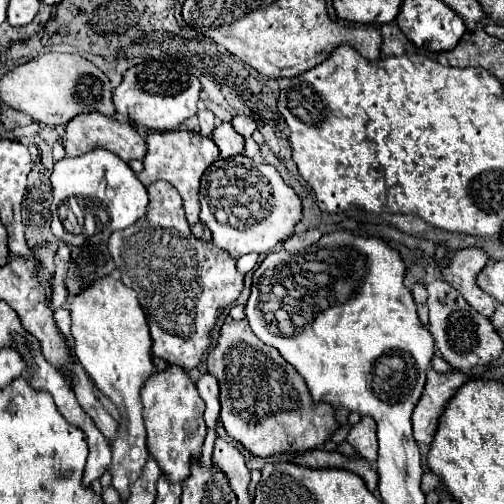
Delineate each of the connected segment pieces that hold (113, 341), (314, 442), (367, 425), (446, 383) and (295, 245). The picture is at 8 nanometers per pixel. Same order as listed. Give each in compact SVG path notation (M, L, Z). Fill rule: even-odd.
M106 276L90 288L84 288L68 304L72 316L72 336L74 336L74 354L82 368L88 372L96 388L108 396L120 410L122 422L116 440L112 440L112 464L108 472L112 474L112 486L118 490L122 502L130 496L130 484L138 480L142 468L148 462L146 448L146 430L142 420L140 388L146 378L154 372L152 364L152 338L148 332L146 316L138 304L136 292L124 286L120 280Z
M226 316L216 346L208 352L206 368L220 384L220 422L230 438L240 442L254 456L276 456L292 450L312 450L322 446L338 422L334 408L326 402L310 400L306 382L280 356L276 348L256 338L248 320L232 320Z
M362 416L360 422L352 426L346 442L352 444L362 458L366 458L368 462L376 462L376 454L378 454L376 422L370 416Z
M430 368L428 380L424 386L424 392L414 408L412 424L414 424L414 440L418 444L430 444L436 434L438 416L446 408L448 400L454 396L454 392L464 384L468 378L462 372L444 372L438 374Z
M310 228L310 230L304 230L304 232L294 232L292 236L288 236L286 240L282 240L282 248L286 252L298 252L302 248L308 248L310 244L316 244L316 240L320 238L322 234L316 230L316 228Z

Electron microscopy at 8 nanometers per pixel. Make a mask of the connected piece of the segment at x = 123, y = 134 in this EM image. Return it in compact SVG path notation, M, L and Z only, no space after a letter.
M100 112L78 114L76 118L72 118L66 124L66 134L64 134L62 146L64 146L68 156L80 156L80 154L86 154L86 152L96 150L96 148L110 150L112 154L120 156L124 162L142 160L146 156L146 142L144 142L144 138L128 122L118 122L118 120L108 118L108 116L100 114Z

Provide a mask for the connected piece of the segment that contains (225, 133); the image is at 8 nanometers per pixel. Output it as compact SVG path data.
M220 122L220 124L214 128L212 140L216 142L222 158L230 158L230 156L244 154L244 138L242 138L242 136L232 128L232 124L228 124L228 122Z

